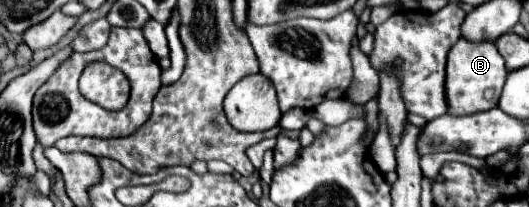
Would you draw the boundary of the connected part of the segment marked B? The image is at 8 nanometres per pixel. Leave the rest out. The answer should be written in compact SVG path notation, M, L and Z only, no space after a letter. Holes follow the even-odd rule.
M459 39L447 55L447 77L445 77L445 97L447 97L447 113L449 115L473 115L487 109L497 107L507 71L501 53L497 51L495 43L487 45L469 45L469 41ZM491 89L491 95L485 91Z

